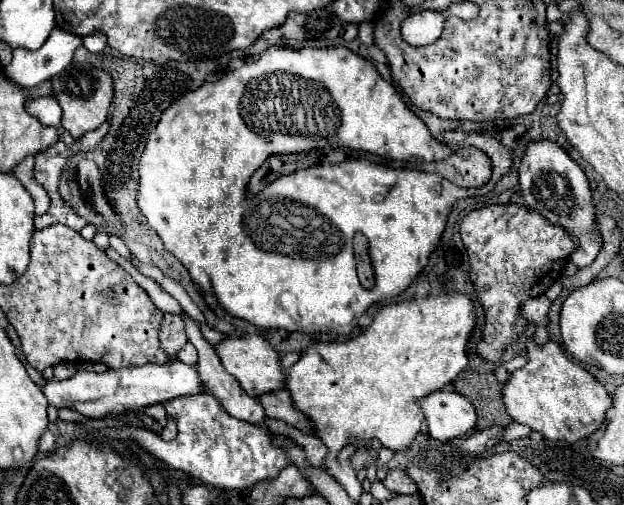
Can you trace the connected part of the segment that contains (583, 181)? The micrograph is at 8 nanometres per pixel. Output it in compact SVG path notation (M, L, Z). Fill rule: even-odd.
M535 140L525 148L525 156L519 166L519 184L527 208L537 210L549 222L573 232L575 238L579 238L579 248L571 254L571 262L577 268L589 266L597 258L601 242L599 236L593 234L595 206L591 202L591 190L583 170L569 158L569 154L557 142Z

